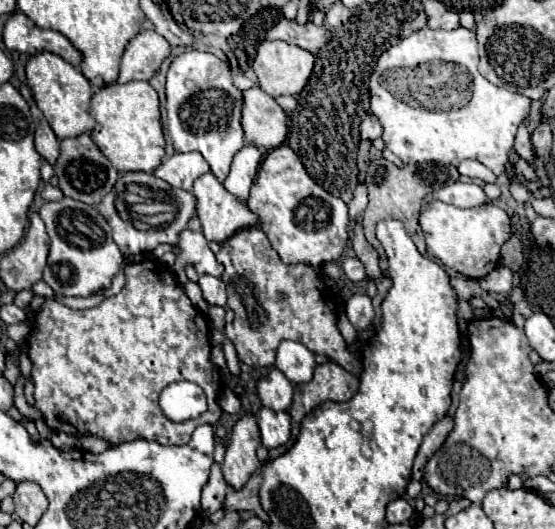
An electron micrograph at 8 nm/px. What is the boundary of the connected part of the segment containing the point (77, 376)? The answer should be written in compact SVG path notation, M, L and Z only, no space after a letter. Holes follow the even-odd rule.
M144 260L126 266L126 286L116 294L104 298L98 306L88 310L72 310L62 302L48 298L36 316L36 326L28 338L32 360L32 382L36 408L42 412L44 422L54 432L72 436L92 434L122 444L130 440L156 440L160 444L188 444L192 430L200 424L216 424L222 410L216 402L222 376L210 360L210 328L206 316L192 306L170 266L160 260ZM188 380L198 384L208 398L208 412L190 422L170 422L164 418L158 396L164 386Z

